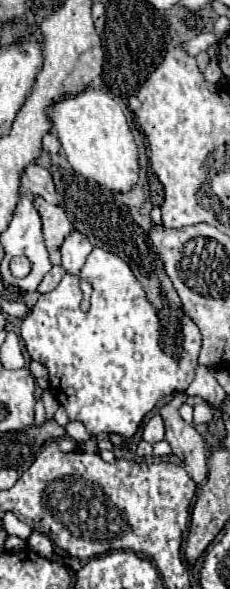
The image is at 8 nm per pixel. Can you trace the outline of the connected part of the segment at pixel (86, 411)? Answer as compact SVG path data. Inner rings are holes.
M93 248L79 276L65 274L53 292L39 296L37 304L31 308L31 314L21 320L19 336L23 338L31 360L41 362L49 370L51 394L59 400L59 404L63 404L71 422L85 424L91 436L101 432L119 434L125 444L131 444L143 418L155 408L155 404L169 394L185 392L195 378L197 356L201 350L201 332L195 322L187 314L181 316L183 346L177 356L161 350L159 330L161 316L145 296L133 270L117 254ZM81 280L91 286L87 298L81 290Z

